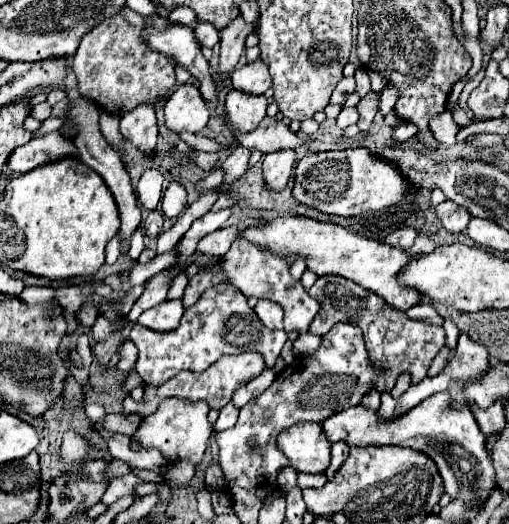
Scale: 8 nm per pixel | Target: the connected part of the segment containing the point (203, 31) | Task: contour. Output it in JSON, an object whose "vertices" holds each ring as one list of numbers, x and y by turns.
{"vertices":[[197,23,195,25,195,37,205,47,213,47,215,43,219,43,219,31,211,23]]}

